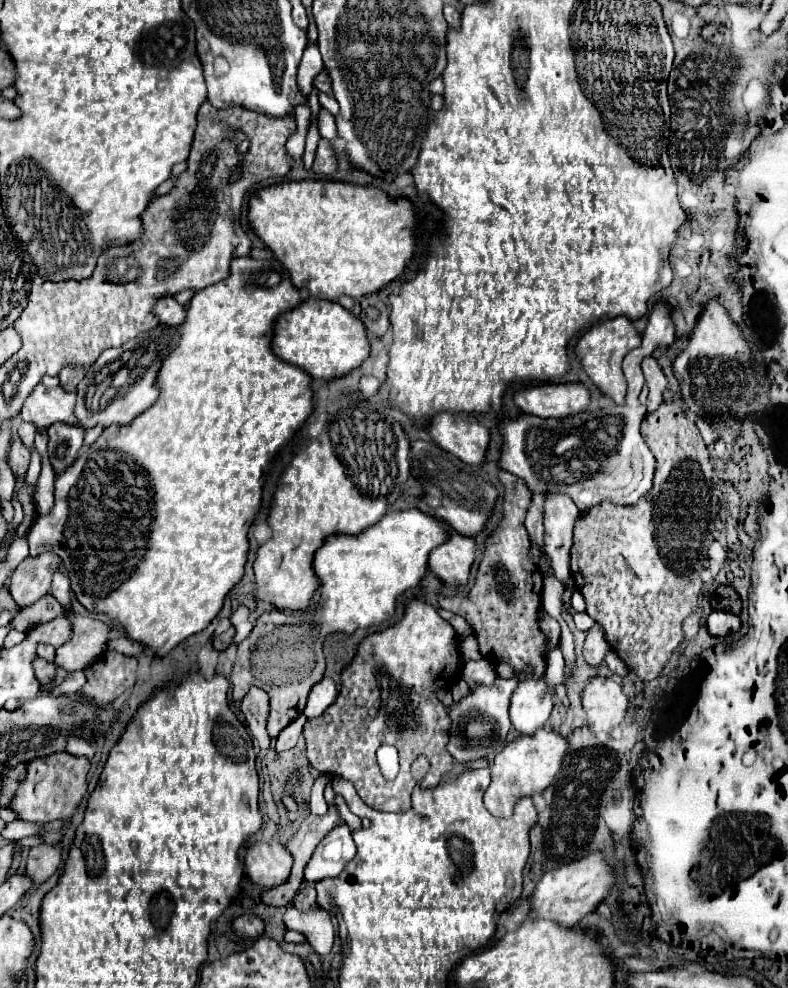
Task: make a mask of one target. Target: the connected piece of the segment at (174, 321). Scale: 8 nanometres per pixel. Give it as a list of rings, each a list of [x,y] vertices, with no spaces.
[[[167,296],[157,300],[157,304],[153,306],[153,314],[159,318],[159,324],[163,326],[179,326],[185,318],[185,306]]]

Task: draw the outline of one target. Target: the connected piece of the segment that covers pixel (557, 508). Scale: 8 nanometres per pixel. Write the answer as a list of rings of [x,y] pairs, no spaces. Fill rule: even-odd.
[[[549,494],[543,504],[543,550],[551,560],[551,570],[557,580],[567,580],[569,572],[569,550],[573,538],[573,526],[579,518],[579,510],[569,496]]]

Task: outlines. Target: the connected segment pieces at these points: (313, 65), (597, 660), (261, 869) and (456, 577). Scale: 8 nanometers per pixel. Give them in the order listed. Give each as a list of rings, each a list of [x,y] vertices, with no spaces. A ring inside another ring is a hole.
[[[311,44],[303,52],[303,58],[301,58],[301,64],[299,64],[299,70],[297,70],[297,86],[301,88],[301,92],[305,92],[307,98],[311,94],[311,90],[313,90],[313,86],[311,86],[313,76],[317,76],[321,70],[323,70],[321,54],[319,54],[317,46]]]
[[[595,624],[589,632],[587,632],[587,638],[585,638],[585,644],[583,644],[583,656],[589,664],[593,666],[599,666],[605,658],[605,654],[609,652],[609,642],[605,640],[605,634],[603,634],[603,628],[599,624]]]
[[[259,840],[249,844],[245,850],[247,876],[259,886],[273,888],[283,884],[289,878],[291,866],[293,866],[293,856],[277,840],[269,842]]]
[[[451,532],[445,544],[429,552],[429,570],[435,572],[445,584],[463,588],[475,558],[475,542],[467,536]]]

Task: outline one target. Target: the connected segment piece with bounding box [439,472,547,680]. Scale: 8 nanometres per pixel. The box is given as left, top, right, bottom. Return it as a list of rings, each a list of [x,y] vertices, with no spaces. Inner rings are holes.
[[[499,472],[505,486],[503,518],[497,528],[485,538],[485,548],[479,554],[479,570],[475,584],[467,596],[439,596],[439,606],[463,616],[473,628],[481,654],[489,660],[495,672],[503,678],[521,678],[527,666],[535,668],[535,676],[545,672],[545,646],[547,640],[539,630],[537,612],[541,604],[543,576],[529,558],[529,534],[525,530],[525,512],[531,492],[525,482],[509,472]]]

